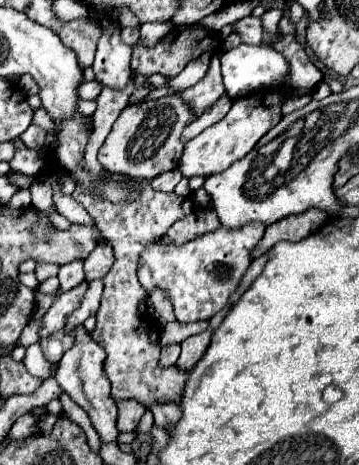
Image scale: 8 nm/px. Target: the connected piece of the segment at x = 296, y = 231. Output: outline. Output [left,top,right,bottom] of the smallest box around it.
[251,210,327,258]

